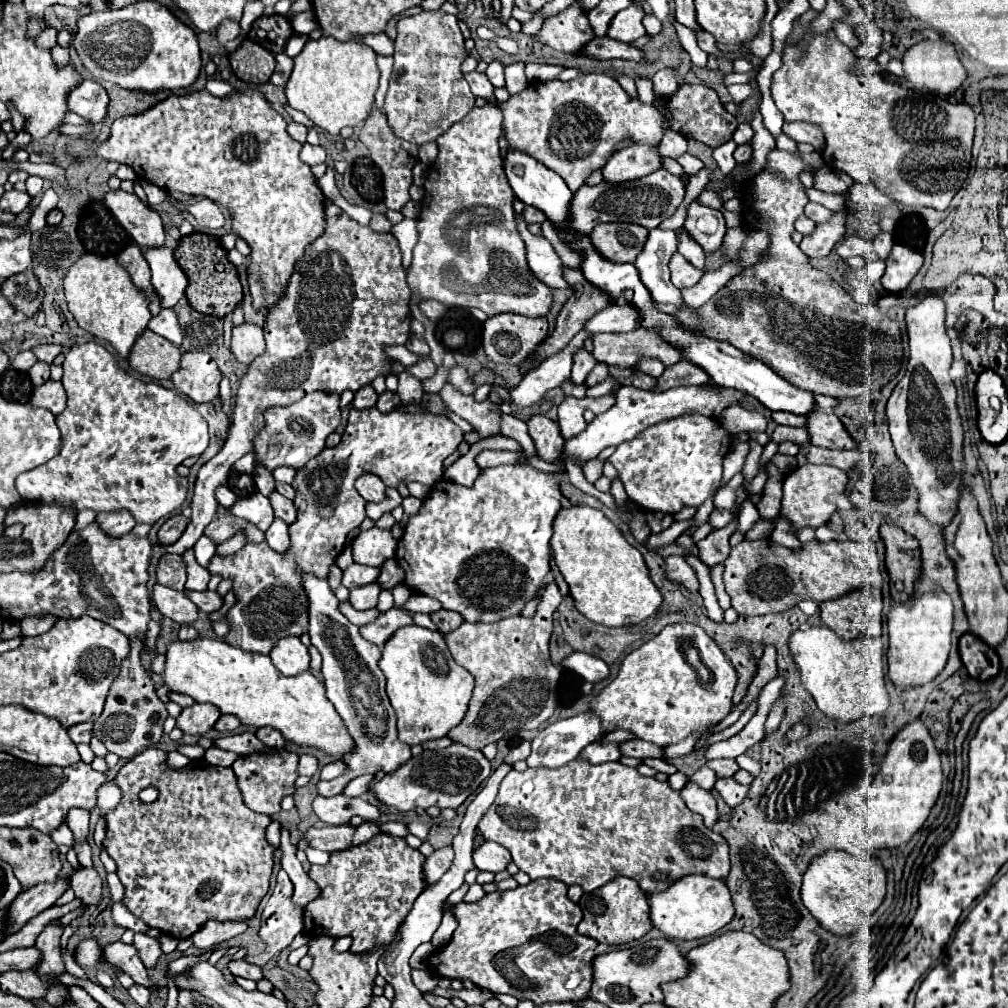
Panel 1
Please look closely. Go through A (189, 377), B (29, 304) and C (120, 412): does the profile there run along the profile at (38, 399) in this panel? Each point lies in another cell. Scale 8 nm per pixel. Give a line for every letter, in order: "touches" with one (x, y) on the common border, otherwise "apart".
A: apart
B: apart
C: touches (66, 398)

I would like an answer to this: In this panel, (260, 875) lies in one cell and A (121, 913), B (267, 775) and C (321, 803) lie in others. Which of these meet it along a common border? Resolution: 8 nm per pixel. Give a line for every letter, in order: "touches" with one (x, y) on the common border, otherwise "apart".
A: touches (135, 915)
B: touches (243, 800)
C: apart

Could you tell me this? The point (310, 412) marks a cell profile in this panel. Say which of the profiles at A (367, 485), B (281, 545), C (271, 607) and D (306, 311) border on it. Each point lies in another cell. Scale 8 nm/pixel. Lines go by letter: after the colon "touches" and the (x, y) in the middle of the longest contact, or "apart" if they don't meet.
A: apart
B: apart
C: touches (310, 459)
D: touches (287, 405)

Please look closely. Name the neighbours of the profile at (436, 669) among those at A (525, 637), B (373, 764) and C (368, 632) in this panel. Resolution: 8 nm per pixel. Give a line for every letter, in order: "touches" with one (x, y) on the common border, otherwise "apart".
A: touches (469, 673)
B: touches (390, 703)
C: touches (395, 632)

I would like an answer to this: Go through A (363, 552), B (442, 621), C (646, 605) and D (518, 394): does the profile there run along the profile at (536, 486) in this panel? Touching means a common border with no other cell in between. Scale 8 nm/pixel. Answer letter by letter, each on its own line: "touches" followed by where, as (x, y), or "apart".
A: touches (396, 549)
B: touches (455, 611)
C: touches (552, 531)
D: apart

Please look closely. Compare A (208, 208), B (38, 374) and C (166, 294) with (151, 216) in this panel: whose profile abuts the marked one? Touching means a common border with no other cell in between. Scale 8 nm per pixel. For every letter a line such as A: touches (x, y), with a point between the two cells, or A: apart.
A: apart
B: apart
C: touches (153, 247)

